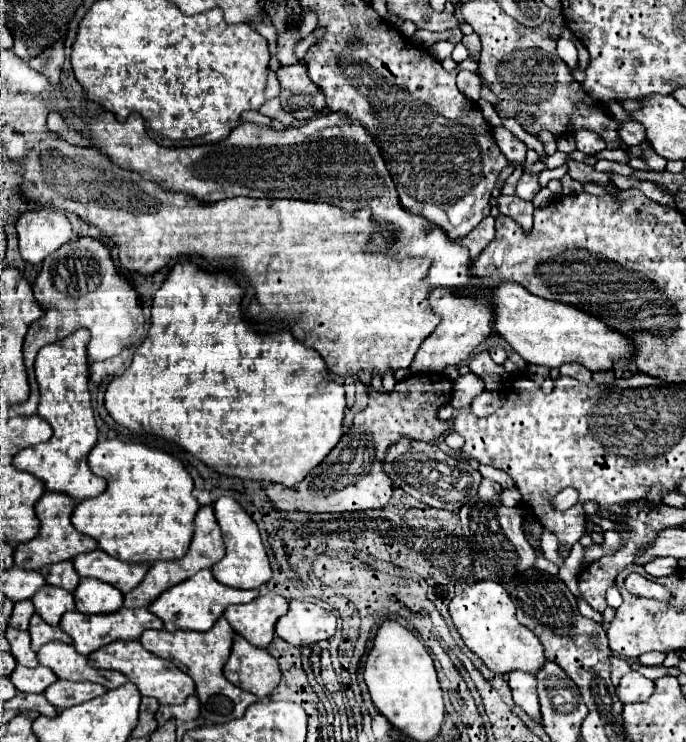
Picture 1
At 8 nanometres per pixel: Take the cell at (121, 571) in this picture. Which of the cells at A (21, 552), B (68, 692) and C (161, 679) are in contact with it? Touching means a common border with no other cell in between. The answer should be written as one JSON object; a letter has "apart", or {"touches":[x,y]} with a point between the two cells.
{"A":{"touches":[84,552]},"B":"apart","C":"apart"}

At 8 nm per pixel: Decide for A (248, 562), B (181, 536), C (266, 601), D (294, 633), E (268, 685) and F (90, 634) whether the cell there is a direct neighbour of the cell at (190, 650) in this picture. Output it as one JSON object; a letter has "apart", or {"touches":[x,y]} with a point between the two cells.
{"A":"apart","B":"apart","C":{"touches":[229,624]},"D":"apart","E":{"touches":[231,681]},"F":{"touches":[148,629]}}

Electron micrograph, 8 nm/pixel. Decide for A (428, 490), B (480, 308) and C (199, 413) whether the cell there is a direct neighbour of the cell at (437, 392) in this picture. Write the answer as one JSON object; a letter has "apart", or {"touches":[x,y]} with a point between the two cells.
{"A":{"touches":[391,446]},"B":{"touches":[427,373]},"C":{"touches":[312,469]}}

